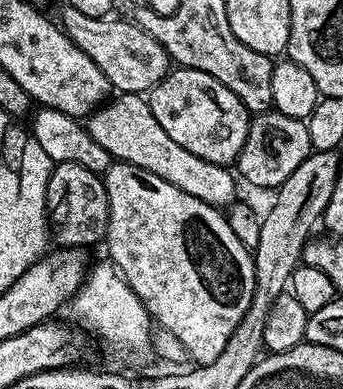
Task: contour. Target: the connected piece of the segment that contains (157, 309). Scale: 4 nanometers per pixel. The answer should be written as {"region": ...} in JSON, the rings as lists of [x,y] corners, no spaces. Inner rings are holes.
{"region":[[[115,161],[112,162],[111,168],[101,178],[107,190],[109,209],[111,210],[110,223],[107,226],[107,238],[105,240],[105,248],[107,247],[108,253],[111,254],[108,255],[110,262],[118,267],[124,281],[137,293],[152,320],[158,326],[169,329],[169,333],[174,333],[177,336],[177,341],[181,341],[181,345],[185,345],[188,356],[192,360],[196,359],[194,361],[196,364],[202,365],[217,361],[217,357],[221,357],[225,345],[233,337],[237,325],[245,317],[245,309],[249,309],[249,301],[253,301],[255,260],[252,252],[245,245],[241,245],[241,241],[237,241],[237,233],[233,233],[233,229],[229,229],[229,221],[220,208],[206,204],[205,201],[198,200],[197,197],[190,196],[189,193],[185,193],[175,185],[171,185],[169,181],[162,180],[156,173],[151,173],[149,169]]]}

